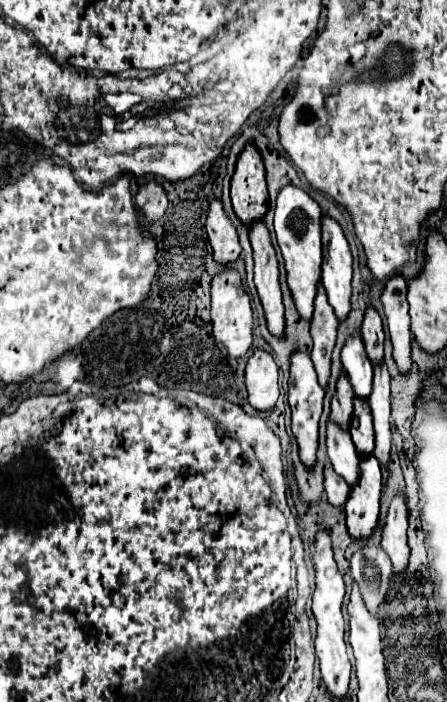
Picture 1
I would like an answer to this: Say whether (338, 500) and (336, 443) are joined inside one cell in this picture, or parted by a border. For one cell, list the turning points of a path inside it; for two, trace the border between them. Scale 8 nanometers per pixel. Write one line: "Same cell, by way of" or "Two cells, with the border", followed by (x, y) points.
Two cells, with the border (329, 463), (332, 465), (332, 468), (335, 470), (335, 473), (337, 473), (337, 475), (340, 475), (340, 478), (343, 478), (350, 488)

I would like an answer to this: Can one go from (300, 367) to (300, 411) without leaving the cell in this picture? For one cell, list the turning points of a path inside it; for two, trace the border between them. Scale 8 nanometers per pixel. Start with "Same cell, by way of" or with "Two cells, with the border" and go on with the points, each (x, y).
Same cell, by way of (304, 388)

